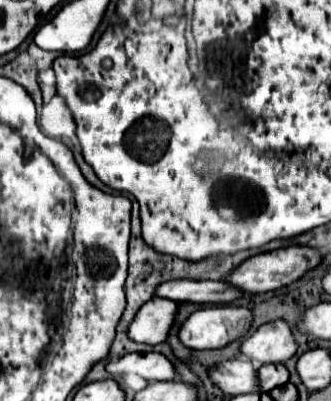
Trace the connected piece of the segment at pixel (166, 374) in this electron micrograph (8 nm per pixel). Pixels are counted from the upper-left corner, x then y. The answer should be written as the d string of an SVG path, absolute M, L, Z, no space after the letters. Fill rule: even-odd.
M147 352L147 354L127 354L123 358L119 358L117 362L107 362L105 370L109 374L127 374L133 372L149 382L163 382L163 380L175 380L175 370L173 364L157 354L157 352Z

